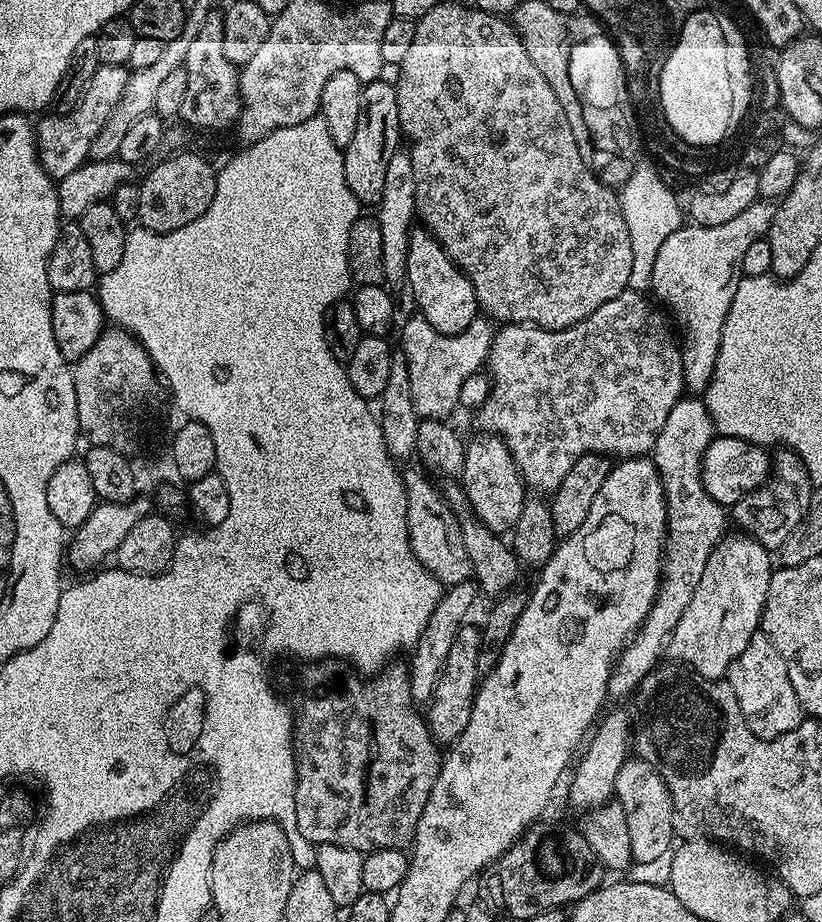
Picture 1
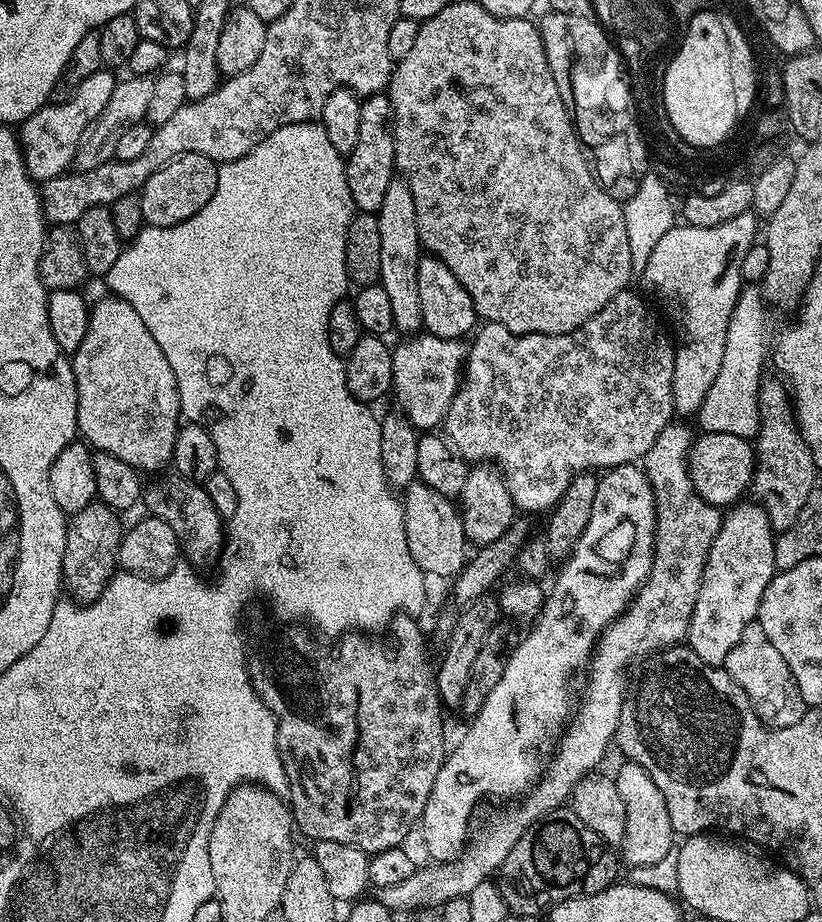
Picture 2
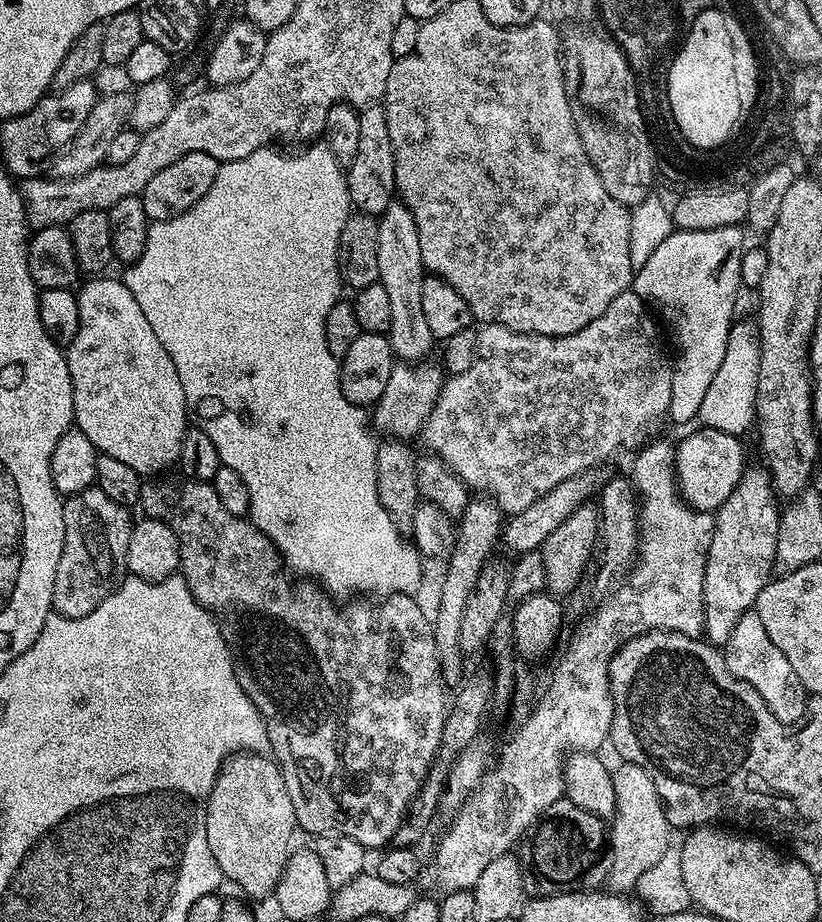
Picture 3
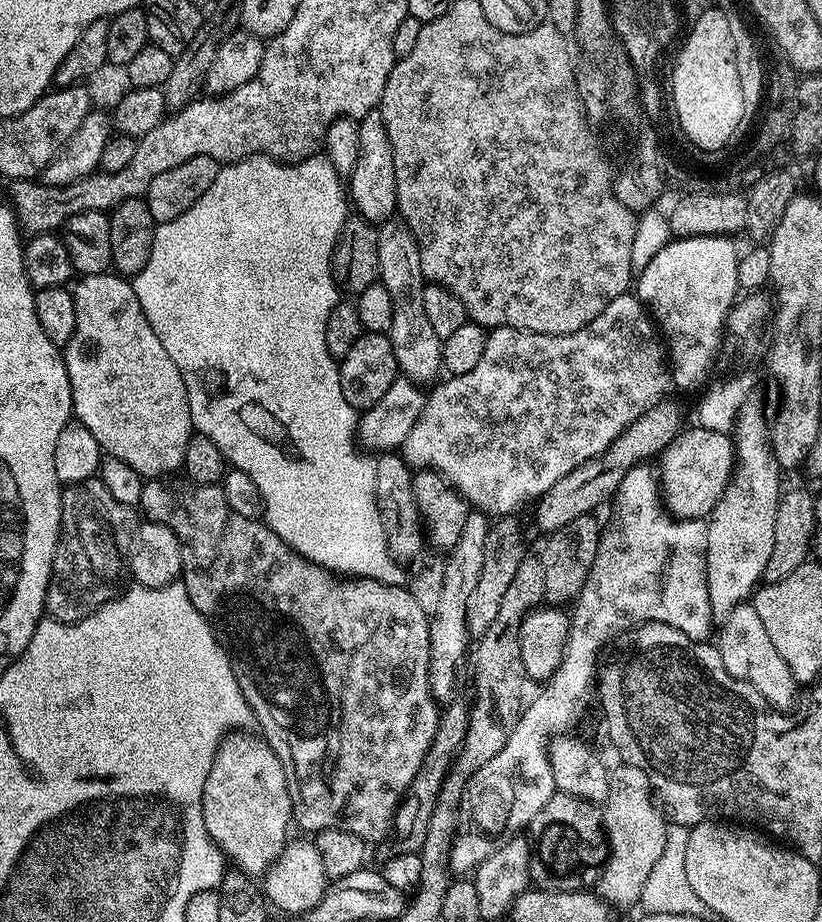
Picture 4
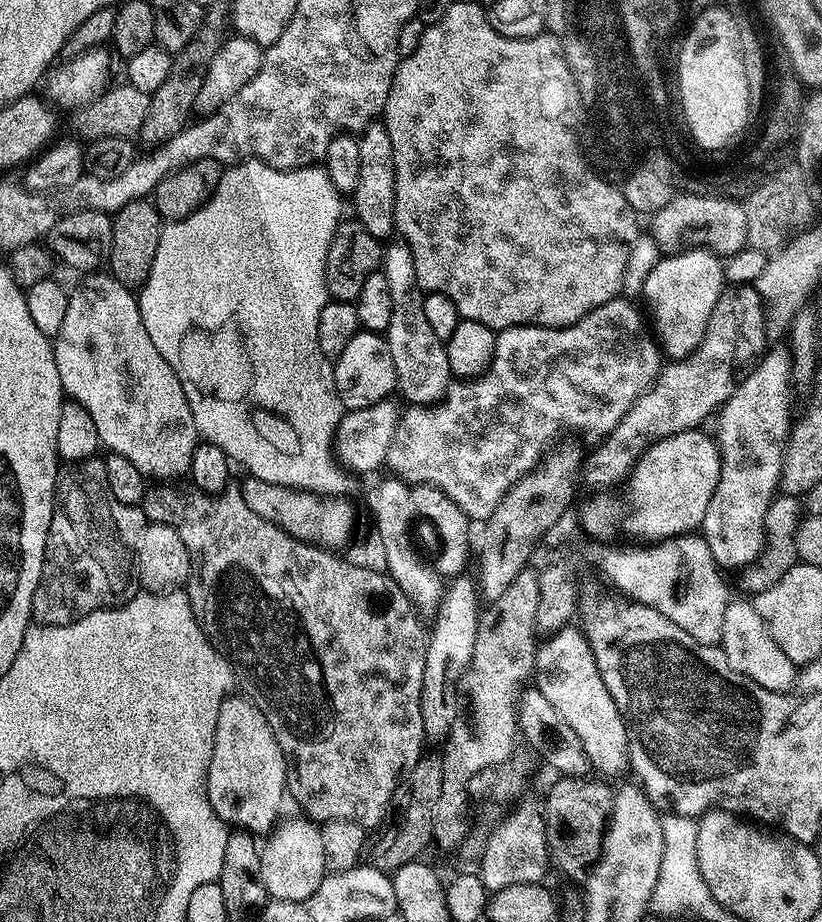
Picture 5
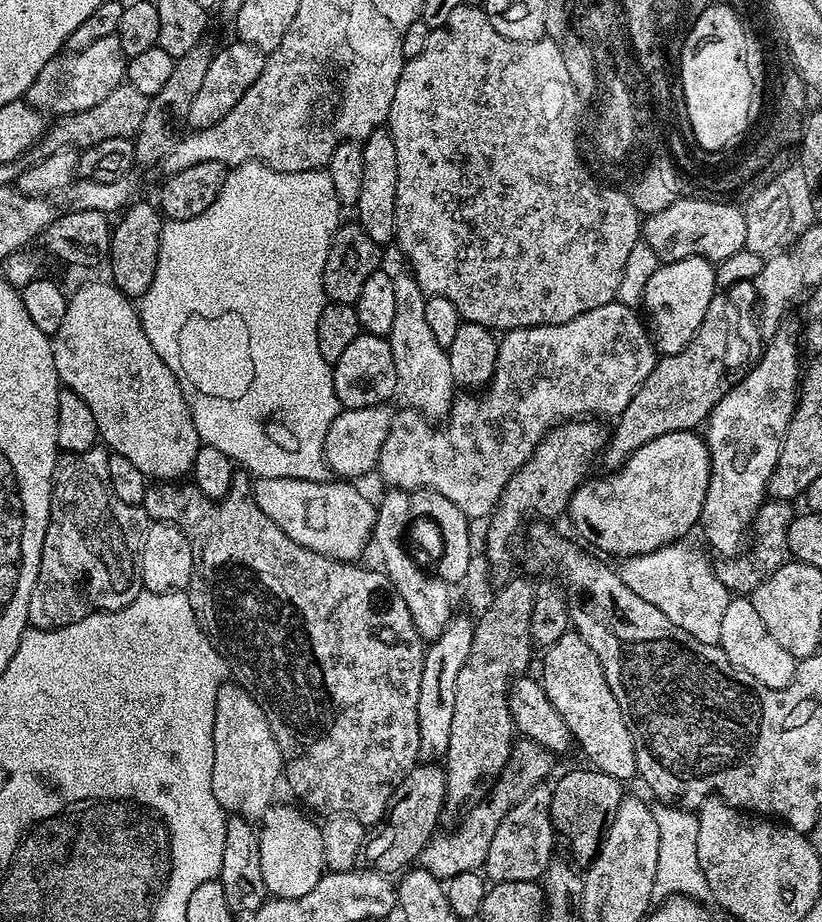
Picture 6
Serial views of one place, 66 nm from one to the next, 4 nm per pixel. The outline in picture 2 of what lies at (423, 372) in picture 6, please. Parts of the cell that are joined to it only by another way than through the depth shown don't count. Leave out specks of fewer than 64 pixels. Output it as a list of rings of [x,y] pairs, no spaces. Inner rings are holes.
[[[394,178],[389,189],[386,190],[382,206],[376,213],[378,222],[378,234],[381,236],[381,271],[380,281],[386,294],[389,295],[390,306],[393,307],[395,329],[404,336],[415,335],[421,331],[423,324],[422,306],[419,305],[418,293],[418,262],[422,255],[420,231],[417,228],[417,210],[414,205],[413,195],[410,194],[409,186],[402,178]]]

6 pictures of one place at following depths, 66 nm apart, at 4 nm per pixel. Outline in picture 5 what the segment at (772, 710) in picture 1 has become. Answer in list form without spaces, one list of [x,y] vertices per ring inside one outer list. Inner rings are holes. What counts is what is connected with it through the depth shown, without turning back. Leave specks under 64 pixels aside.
[[[740,598],[744,600],[733,599],[726,606],[726,618],[722,618],[722,638],[719,647],[723,648],[726,654],[726,662],[738,674],[758,682],[771,692],[791,693],[796,686],[798,675],[798,666],[782,654],[778,642],[770,638],[770,630],[766,630],[766,622],[758,615],[758,610],[752,605],[751,599]]]

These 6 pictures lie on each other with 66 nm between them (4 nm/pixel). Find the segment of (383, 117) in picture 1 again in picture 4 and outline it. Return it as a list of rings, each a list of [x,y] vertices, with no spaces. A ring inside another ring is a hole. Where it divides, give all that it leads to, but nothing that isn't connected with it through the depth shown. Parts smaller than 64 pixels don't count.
[[[373,110],[359,120],[358,130],[358,162],[350,177],[350,204],[355,215],[367,220],[373,226],[381,226],[397,215],[396,210],[396,179],[394,178],[394,154],[390,150],[390,134],[386,134],[386,122],[382,122],[382,114]]]

